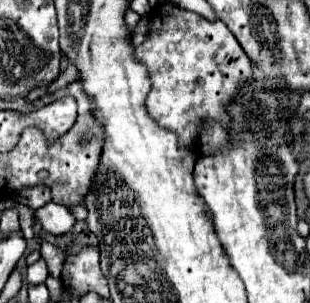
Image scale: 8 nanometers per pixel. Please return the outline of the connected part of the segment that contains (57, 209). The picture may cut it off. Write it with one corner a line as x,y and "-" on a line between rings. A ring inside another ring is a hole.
50,202
34,212
34,222
38,222
48,234
60,236
60,234
66,234
76,220
66,206

